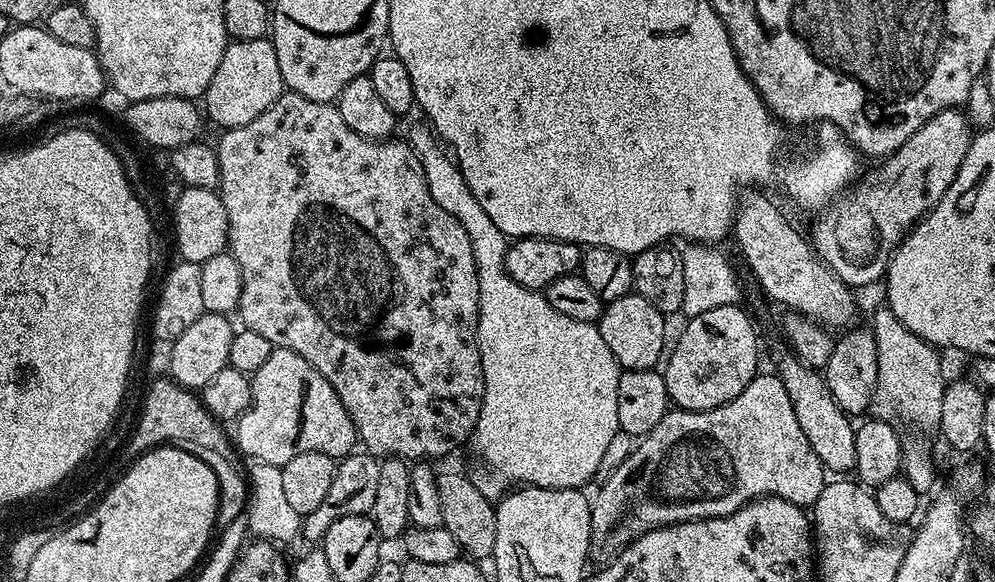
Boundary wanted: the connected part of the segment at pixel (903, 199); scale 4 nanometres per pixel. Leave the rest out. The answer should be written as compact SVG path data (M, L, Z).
M955 108L942 110L917 132L910 134L904 145L881 163L884 165L877 172L872 172L865 178L864 184L857 183L851 190L845 191L835 201L837 204L832 209L829 207L823 213L825 216L813 226L810 240L816 255L846 285L859 290L858 288L864 288L875 280L876 283L883 281L888 270L888 261L897 246L904 241L904 237L916 223L928 215L928 211L942 198L942 194L946 194L950 182L954 182L968 148L972 145L974 132L973 129L968 129L968 123L969 117L963 111Z

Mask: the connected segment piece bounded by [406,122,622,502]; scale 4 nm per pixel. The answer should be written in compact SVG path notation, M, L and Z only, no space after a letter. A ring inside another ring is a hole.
M416 124L406 136L422 162L422 170L426 170L426 186L430 186L434 202L438 202L442 210L454 214L454 218L462 222L466 234L470 234L470 246L474 250L474 262L478 270L480 321L476 341L480 347L484 375L484 401L476 429L470 437L470 448L476 451L480 459L480 465L470 472L472 480L491 502L499 501L505 493L517 486L583 489L583 484L595 477L610 441L620 431L618 378L622 369L619 362L614 354L610 354L610 346L602 342L602 334L596 324L566 318L566 314L560 314L554 310L554 306L550 306L543 291L527 288L510 278L504 268L509 237L504 236L502 230L494 226L490 214L482 210L466 178L462 178L455 159L433 132L431 124Z

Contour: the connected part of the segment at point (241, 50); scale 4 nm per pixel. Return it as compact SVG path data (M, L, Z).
M271 39L232 40L222 54L222 62L218 62L218 70L214 70L214 78L210 78L210 86L204 91L202 108L207 119L209 116L217 124L217 129L237 128L254 122L285 91L282 70L278 70L278 54Z

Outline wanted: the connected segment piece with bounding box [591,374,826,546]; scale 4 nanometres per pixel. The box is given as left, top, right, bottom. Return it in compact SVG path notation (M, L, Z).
M757 374L742 390L742 394L738 394L733 400L723 404L721 408L712 408L709 412L669 410L658 422L658 426L654 426L654 430L650 430L648 435L633 447L626 462L622 462L622 466L618 466L618 470L614 470L614 474L610 474L610 478L599 485L600 493L597 494L596 500L594 496L591 501L592 534L596 538L613 536L618 542L617 545L627 546L637 536L650 531L651 528L665 528L667 524L685 524L691 520L709 520L719 516L732 516L745 504L750 504L753 500L766 496L779 496L780 499L791 504L812 506L822 494L825 483L826 469L824 464L818 458L818 454L814 454L814 446L810 446L810 438L806 438L806 434L802 432L802 426L798 424L798 414L794 412L794 402L790 398L790 394L786 392L786 386L782 386L779 375L763 376L763 374Z

